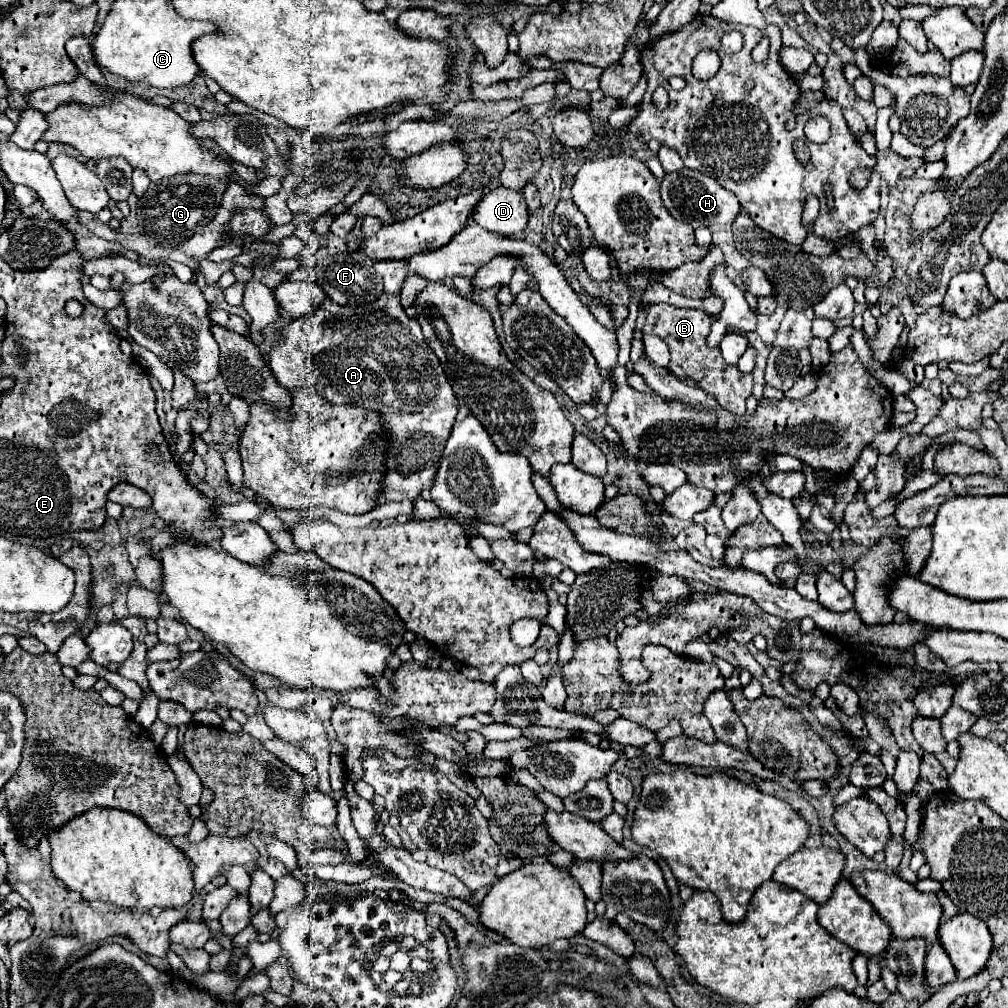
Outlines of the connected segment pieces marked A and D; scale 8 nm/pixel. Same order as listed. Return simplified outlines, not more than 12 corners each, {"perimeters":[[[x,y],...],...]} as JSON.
{"perimeters":[[[408,260],[384,292],[324,300],[282,328],[286,390],[382,412],[382,490],[432,488],[458,400],[400,304]],[[496,186],[472,218],[510,236],[528,224],[522,192]]]}

